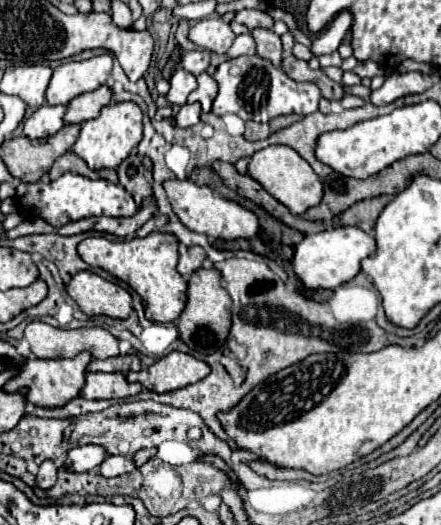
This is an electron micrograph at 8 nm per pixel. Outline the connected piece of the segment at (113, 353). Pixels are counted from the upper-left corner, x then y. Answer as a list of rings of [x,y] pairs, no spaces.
[[[31,321],[25,327],[25,339],[31,345],[31,351],[39,357],[39,359],[71,359],[81,351],[89,351],[95,359],[109,359],[109,357],[117,357],[119,355],[119,341],[103,327],[91,327],[91,329],[57,329],[51,327],[47,323],[41,321]]]

